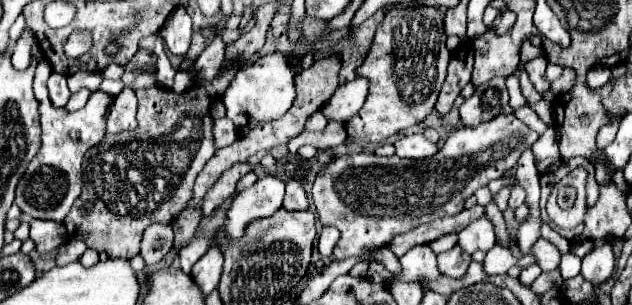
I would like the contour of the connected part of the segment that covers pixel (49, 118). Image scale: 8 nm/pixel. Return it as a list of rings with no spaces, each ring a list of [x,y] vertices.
[[[40,60],[36,66],[36,76],[34,76],[34,94],[36,94],[36,100],[40,102],[40,122],[42,122],[40,166],[34,168],[38,172],[26,172],[20,178],[16,188],[16,204],[30,218],[44,216],[44,220],[62,222],[82,190],[84,154],[88,148],[98,144],[106,134],[106,116],[110,112],[114,98],[104,92],[94,92],[82,110],[70,112],[66,108],[56,108],[50,102],[48,88],[46,88],[46,80],[50,74],[52,74],[52,68],[48,66],[48,62]]]

